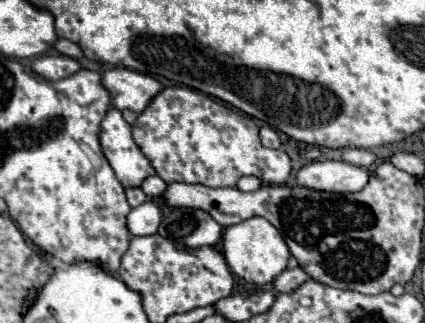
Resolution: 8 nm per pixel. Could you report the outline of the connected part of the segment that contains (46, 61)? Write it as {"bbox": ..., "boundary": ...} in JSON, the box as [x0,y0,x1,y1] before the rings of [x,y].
{"bbox":[33,54,81,80],"boundary":[[[43,54],[33,62],[33,72],[41,74],[47,80],[61,80],[81,70],[81,64],[75,58],[63,54]]]}

